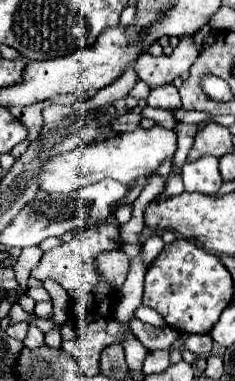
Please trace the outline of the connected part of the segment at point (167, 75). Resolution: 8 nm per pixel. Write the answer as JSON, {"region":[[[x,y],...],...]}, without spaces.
{"region":[[[183,37],[181,45],[177,45],[171,55],[153,57],[147,51],[143,51],[143,55],[139,55],[139,59],[133,63],[133,69],[149,87],[157,87],[163,83],[171,83],[177,75],[187,73],[195,59],[197,49],[193,39]]]}

